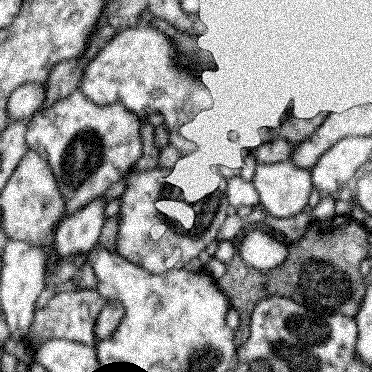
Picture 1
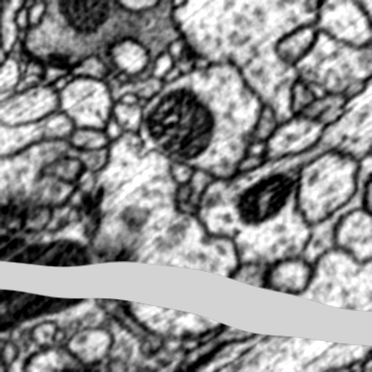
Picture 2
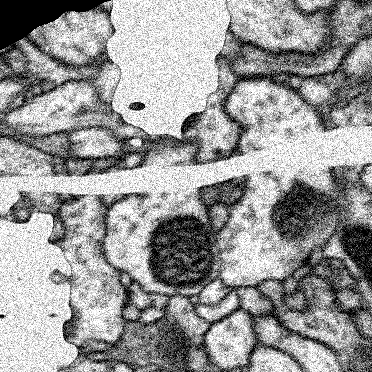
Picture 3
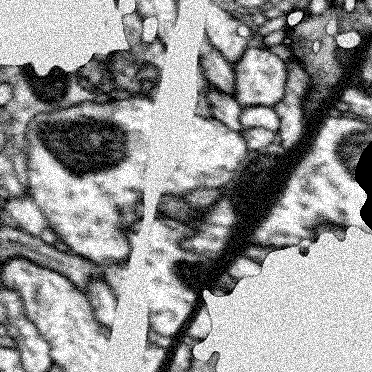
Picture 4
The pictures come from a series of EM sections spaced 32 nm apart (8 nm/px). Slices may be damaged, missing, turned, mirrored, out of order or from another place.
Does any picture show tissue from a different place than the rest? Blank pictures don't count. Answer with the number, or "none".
none

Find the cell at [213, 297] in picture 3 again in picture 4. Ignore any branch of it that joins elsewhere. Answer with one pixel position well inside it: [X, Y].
[256, 137]

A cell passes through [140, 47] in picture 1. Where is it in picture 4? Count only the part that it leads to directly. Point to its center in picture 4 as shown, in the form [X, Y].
[89, 157]

